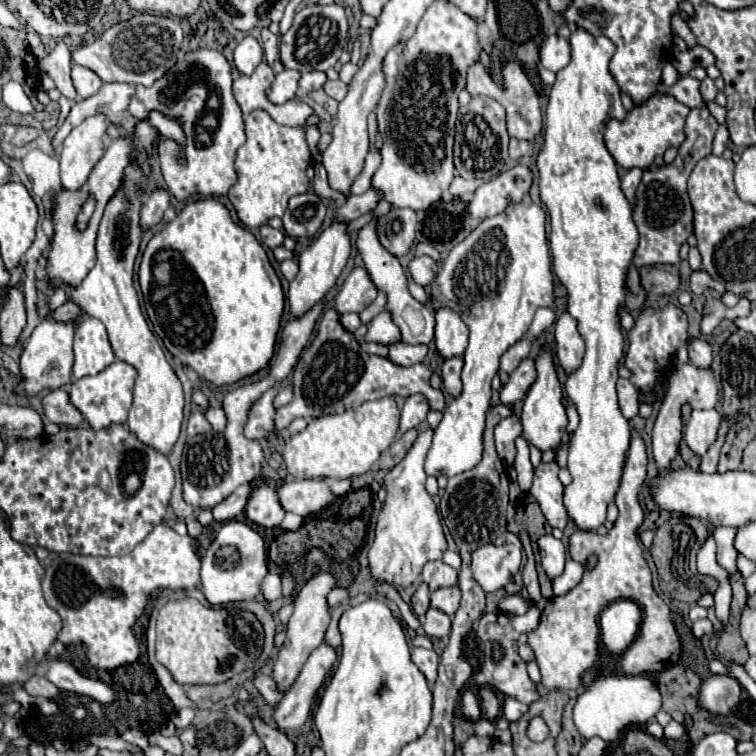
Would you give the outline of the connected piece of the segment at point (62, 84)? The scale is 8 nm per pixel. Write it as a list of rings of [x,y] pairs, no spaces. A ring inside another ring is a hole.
[[[58,42],[46,58],[42,58],[38,62],[40,72],[44,74],[44,62],[46,62],[46,74],[54,80],[56,88],[62,92],[62,96],[76,100],[74,94],[74,86],[70,82],[70,66],[72,66],[72,58],[70,58],[70,48],[64,42]]]

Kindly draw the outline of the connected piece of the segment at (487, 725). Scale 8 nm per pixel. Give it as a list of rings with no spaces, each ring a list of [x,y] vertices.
[[[482,718],[482,720],[478,720],[478,722],[474,724],[474,730],[476,730],[476,734],[478,734],[478,736],[494,736],[496,726],[494,726],[494,722],[490,722],[490,720]]]

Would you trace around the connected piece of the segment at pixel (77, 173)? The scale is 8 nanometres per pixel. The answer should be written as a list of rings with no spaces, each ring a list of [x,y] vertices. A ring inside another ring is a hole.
[[[88,118],[76,126],[62,144],[60,152],[60,180],[64,190],[80,190],[94,164],[106,150],[108,118]]]

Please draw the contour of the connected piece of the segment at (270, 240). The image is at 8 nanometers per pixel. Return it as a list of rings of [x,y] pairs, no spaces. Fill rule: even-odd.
[[[264,224],[264,226],[260,226],[260,240],[268,248],[276,248],[276,246],[282,246],[284,232],[282,230],[276,230],[276,228],[268,226],[268,224]]]

